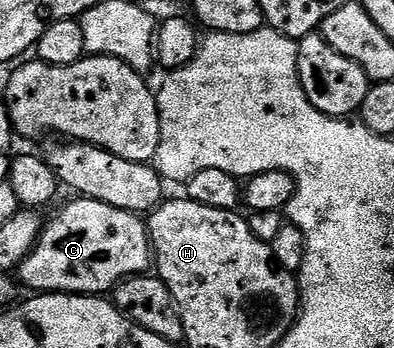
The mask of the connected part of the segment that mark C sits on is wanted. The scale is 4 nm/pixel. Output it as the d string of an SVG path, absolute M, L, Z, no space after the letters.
M74 198L74 201L72 201L71 204L68 205L67 208L64 209L63 212L60 213L59 216L56 217L55 220L51 222L51 224L49 221L49 223L47 223L45 227L43 227L42 235L38 237L38 245L35 248L33 248L32 251L30 251L29 256L27 256L26 259L23 260L22 263L18 265L16 269L16 276L17 275L19 276L19 277L17 276L17 279L20 281L20 284L21 284L20 279L22 279L23 286L26 288L31 288L29 291L34 294L73 294L75 296L102 296L103 294L109 293L111 290L117 288L118 285L121 284L123 280L129 280L130 277L132 276L140 276L140 275L149 273L151 271L151 268L152 268L151 240L150 240L150 235L147 232L147 221L143 219L141 215L131 214L129 212L122 212L120 211L119 208L113 208L112 206L108 206L107 204L101 205L100 207L98 201L96 200L87 200L85 198Z

